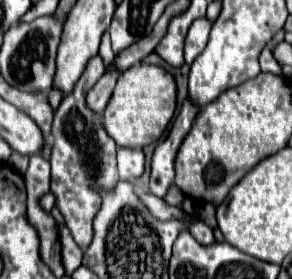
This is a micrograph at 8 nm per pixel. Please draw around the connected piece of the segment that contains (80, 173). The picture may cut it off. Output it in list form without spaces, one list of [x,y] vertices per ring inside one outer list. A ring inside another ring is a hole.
[[[100,57],[90,59],[86,71],[82,73],[80,81],[76,83],[74,91],[62,99],[54,113],[54,125],[52,125],[52,185],[50,191],[58,199],[58,209],[62,211],[68,229],[74,235],[74,241],[86,249],[92,243],[92,221],[96,213],[100,211],[100,193],[96,187],[104,191],[112,191],[116,187],[118,169],[116,169],[116,143],[112,137],[108,137],[102,115],[92,113],[88,109],[84,97],[88,95],[88,89],[96,85],[96,81],[104,75],[104,65]]]

